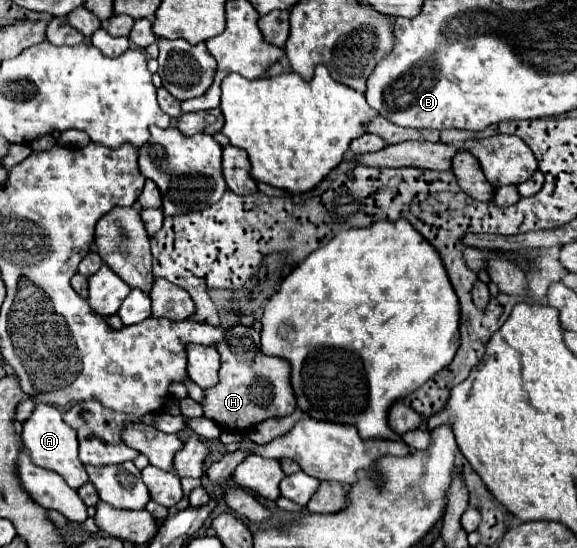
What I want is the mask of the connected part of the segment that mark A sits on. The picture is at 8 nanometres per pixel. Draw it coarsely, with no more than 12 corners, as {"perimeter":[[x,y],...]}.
{"perimeter":[[39,403],[21,439],[37,467],[71,489],[89,481],[77,435],[57,407]]}

